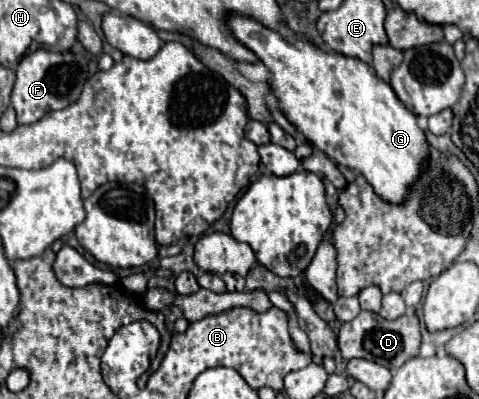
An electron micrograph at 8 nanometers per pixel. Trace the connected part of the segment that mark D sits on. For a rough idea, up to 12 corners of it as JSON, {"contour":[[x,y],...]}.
{"contour":[[360,312],[342,324],[346,360],[394,372],[418,356],[420,322]]}

